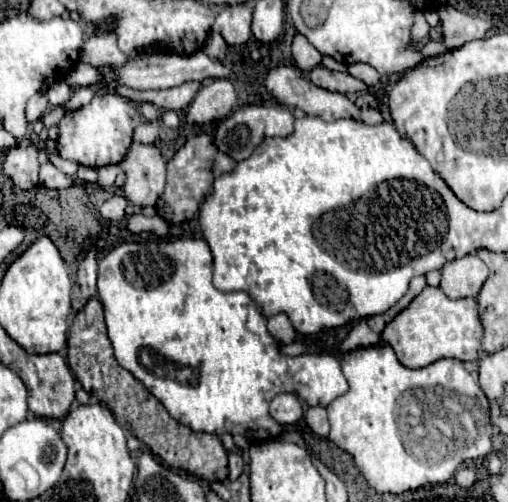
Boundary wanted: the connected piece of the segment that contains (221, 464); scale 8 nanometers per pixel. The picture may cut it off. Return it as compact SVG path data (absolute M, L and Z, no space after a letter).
M92 296L74 316L74 322L70 326L70 338L68 338L68 366L72 368L76 380L82 384L82 388L96 396L98 402L106 404L118 422L126 428L132 430L132 434L146 442L154 454L158 454L164 462L170 466L182 468L198 478L204 478L208 482L214 480L226 480L228 476L228 454L220 442L218 436L202 436L200 446L192 432L178 424L168 410L148 392L148 388L136 380L128 370L124 370L112 352L112 344L106 334L106 324L104 324L104 312L102 304L96 296Z

